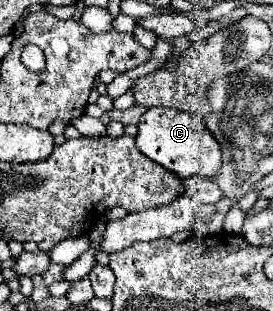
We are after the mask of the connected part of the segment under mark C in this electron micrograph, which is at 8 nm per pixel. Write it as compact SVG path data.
M149 108L139 120L137 150L147 158L159 162L163 168L177 174L181 180L187 176L203 174L207 178L215 176L221 170L221 148L203 124L199 114L183 112L177 108Z

